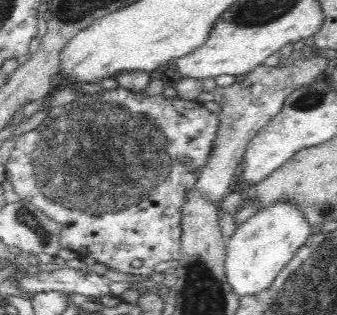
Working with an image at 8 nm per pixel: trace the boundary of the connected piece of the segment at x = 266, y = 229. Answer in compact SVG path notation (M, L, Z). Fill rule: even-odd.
M277 201L243 222L226 243L225 271L233 294L239 298L266 291L297 250L316 232L304 213L291 201Z

